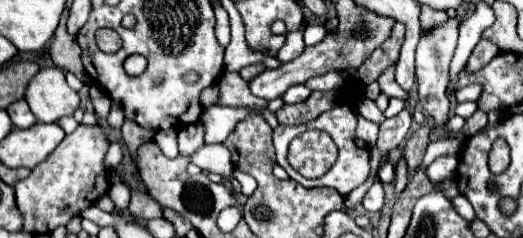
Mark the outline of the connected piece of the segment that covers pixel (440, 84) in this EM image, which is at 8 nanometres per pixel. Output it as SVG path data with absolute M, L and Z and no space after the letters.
M452 18L434 32L426 32L420 38L420 44L416 48L416 78L418 78L418 98L424 106L426 114L434 120L434 128L446 128L448 124L448 98L446 98L446 84L448 84L448 66L454 56L458 40L458 22Z

